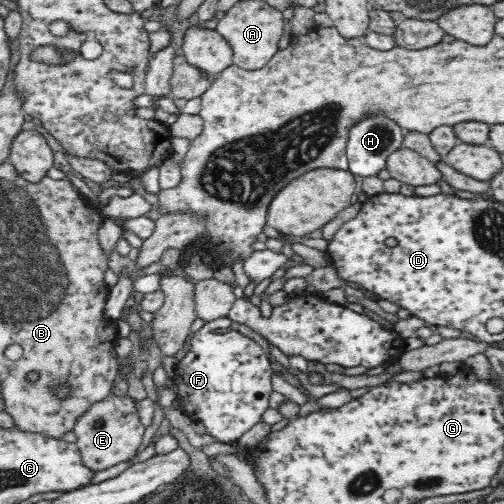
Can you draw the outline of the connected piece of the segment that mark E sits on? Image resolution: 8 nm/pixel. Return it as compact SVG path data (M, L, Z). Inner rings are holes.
M112 393L102 400L92 402L74 422L74 434L77 447L80 449L82 463L92 471L103 471L137 454L142 444L144 425L138 417L136 400L129 395L116 396Z

